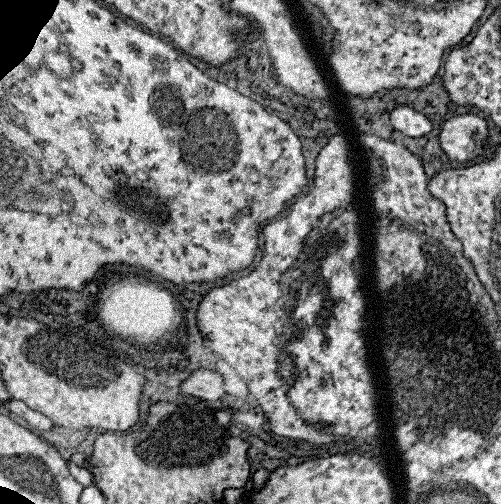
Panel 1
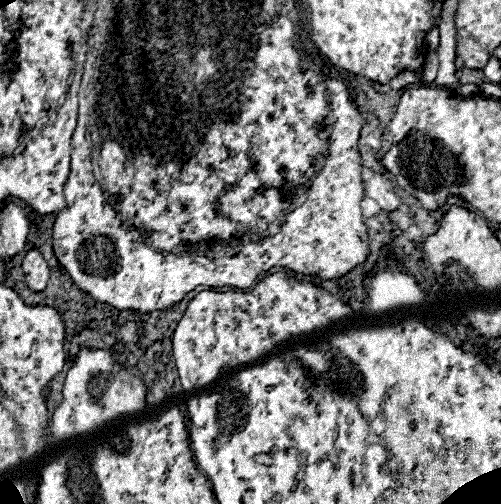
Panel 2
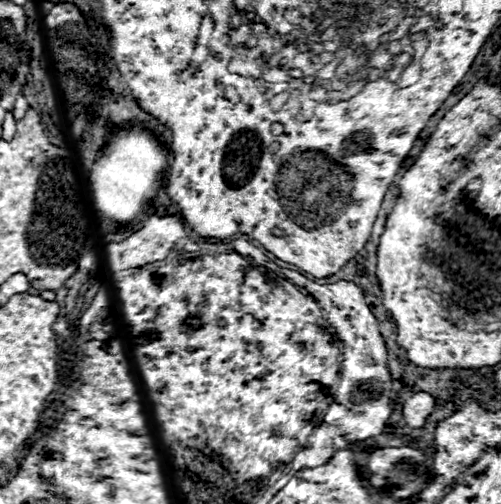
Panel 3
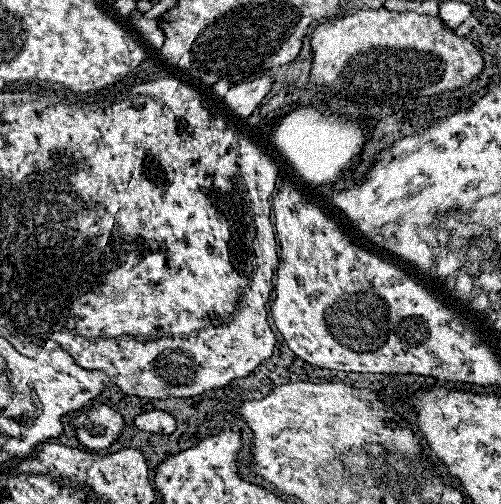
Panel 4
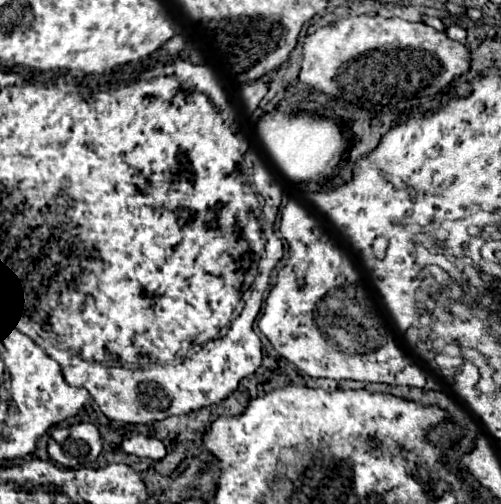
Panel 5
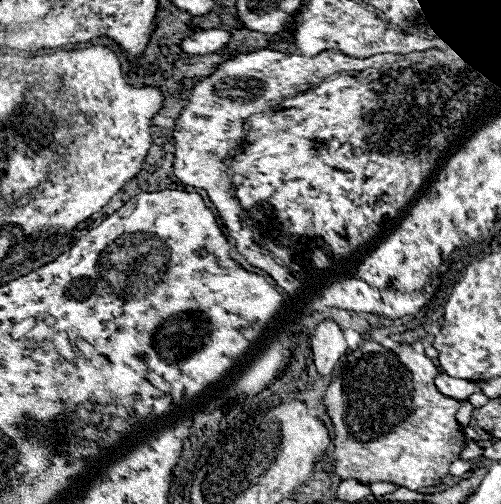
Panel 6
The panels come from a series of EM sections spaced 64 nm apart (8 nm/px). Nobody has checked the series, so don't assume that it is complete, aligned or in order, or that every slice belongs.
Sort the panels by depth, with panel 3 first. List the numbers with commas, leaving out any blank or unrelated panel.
3, 5, 6, 4, 1, 2

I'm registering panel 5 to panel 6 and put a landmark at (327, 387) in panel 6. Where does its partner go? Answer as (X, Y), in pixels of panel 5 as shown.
(262, 81)

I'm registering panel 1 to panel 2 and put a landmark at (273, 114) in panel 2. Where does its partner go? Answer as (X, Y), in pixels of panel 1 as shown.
(360, 379)

